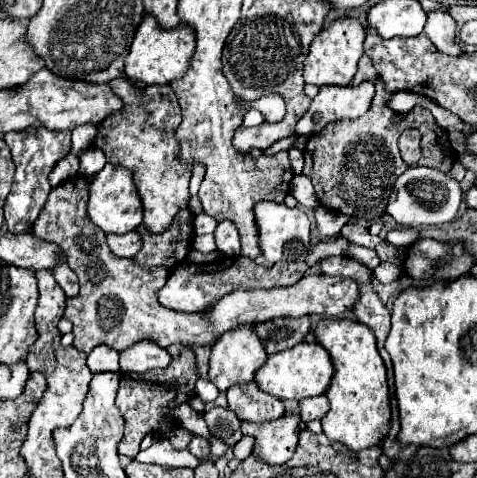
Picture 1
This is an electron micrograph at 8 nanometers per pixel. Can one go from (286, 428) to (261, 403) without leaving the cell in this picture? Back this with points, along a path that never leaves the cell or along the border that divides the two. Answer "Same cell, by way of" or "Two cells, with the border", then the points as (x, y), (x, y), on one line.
Two cells, with the border (241, 422), (249, 422), (251, 423), (251, 425), (265, 425), (268, 422), (279, 421), (279, 419), (281, 417), (284, 417), (285, 413), (287, 413)

